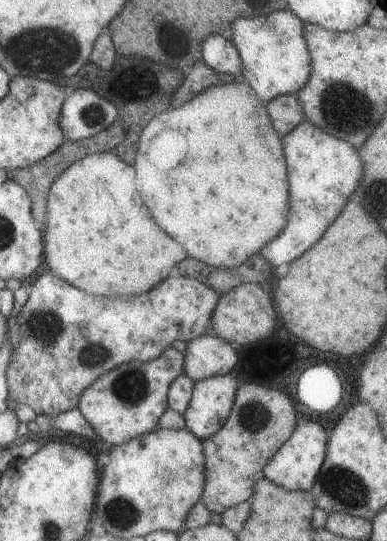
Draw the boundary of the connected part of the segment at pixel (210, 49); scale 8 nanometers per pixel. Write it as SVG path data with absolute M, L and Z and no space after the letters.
M209 36L203 42L201 60L220 73L235 75L243 80L244 64L235 43L223 36Z

